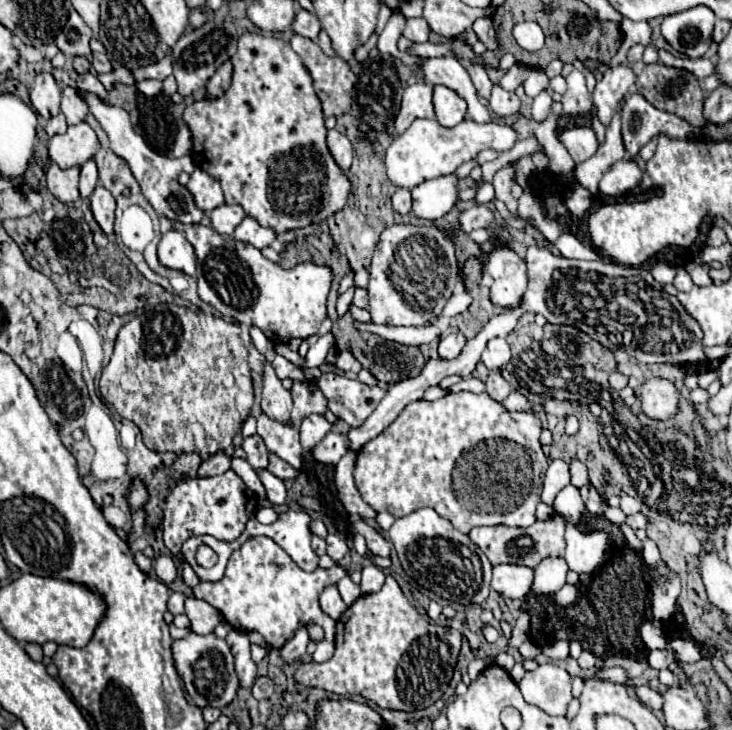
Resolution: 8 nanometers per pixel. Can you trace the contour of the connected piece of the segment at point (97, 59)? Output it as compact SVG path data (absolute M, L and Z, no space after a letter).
M93 51L91 65L93 65L93 69L95 69L97 73L109 73L109 71L111 71L111 61L107 59L107 55L97 53L97 51Z

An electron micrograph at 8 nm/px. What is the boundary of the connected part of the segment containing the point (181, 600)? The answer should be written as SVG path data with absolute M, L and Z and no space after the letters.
M174 592L167 603L167 609L168 611L176 616L179 614L183 614L185 612L185 595L179 592Z

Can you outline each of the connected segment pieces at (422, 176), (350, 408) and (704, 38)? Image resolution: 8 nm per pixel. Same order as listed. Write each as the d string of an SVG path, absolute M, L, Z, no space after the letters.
M415 119L407 131L397 135L387 149L385 165L387 177L405 189L413 189L423 181L449 175L453 173L463 161L475 159L475 155L483 149L495 151L509 151L517 141L517 133L509 125L497 123L475 123L475 121L461 121L459 125L447 129L441 127L435 119Z
M323 373L317 385L327 397L327 409L339 419L347 421L351 427L359 427L387 393L387 387L369 387L357 379L347 379L337 373Z
M699 5L683 13L667 15L661 23L661 35L679 53L695 59L703 57L711 43L711 33L715 25L715 13Z

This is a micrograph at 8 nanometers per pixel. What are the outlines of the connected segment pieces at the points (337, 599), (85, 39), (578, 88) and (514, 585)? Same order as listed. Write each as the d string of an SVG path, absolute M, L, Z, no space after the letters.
M329 585L329 587L321 593L319 603L321 603L321 609L323 609L329 617L333 617L335 621L337 621L337 619L341 617L341 613L347 609L347 605L343 603L343 599L341 595L339 595L339 591L337 591L337 585Z
M71 11L67 25L63 27L63 35L57 37L57 47L67 57L83 55L87 57L91 53L89 49L91 29L85 25L85 21L79 17L77 11Z
M575 69L567 77L567 91L565 91L561 103L563 103L563 115L583 115L583 113L591 111L593 101L585 87L585 77L581 71Z
M495 565L491 587L505 597L521 599L529 593L533 583L533 569L521 565Z

